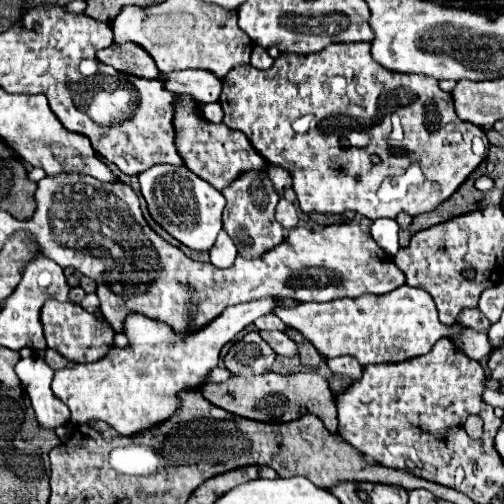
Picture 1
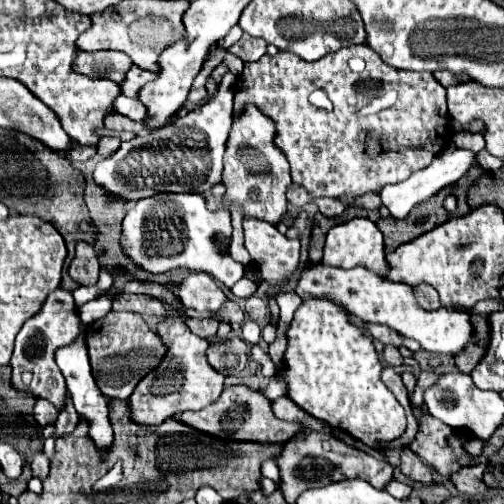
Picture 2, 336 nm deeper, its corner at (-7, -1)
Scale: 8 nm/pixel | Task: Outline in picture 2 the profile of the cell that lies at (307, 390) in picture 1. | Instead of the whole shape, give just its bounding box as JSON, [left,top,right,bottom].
[181,385,303,443]

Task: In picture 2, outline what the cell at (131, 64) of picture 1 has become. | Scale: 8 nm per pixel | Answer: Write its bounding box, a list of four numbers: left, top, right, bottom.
[73,51,133,83]

